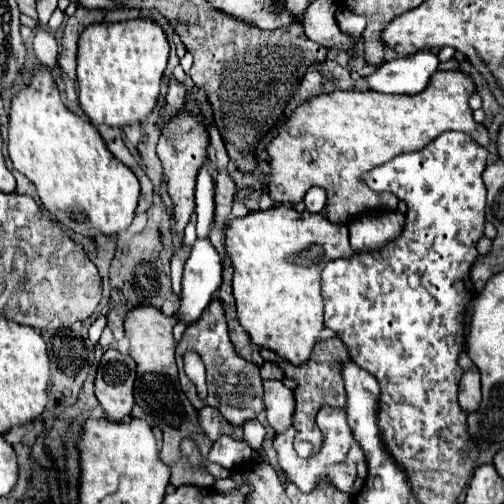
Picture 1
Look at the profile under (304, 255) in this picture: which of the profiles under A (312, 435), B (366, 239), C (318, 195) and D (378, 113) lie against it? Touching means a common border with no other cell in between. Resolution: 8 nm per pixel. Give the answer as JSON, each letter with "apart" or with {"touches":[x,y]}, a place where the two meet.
{"A":{"touches":[286,359]},"B":{"touches":[348,237]},"C":{"touches":[314,212]},"D":{"touches":[332,221]}}

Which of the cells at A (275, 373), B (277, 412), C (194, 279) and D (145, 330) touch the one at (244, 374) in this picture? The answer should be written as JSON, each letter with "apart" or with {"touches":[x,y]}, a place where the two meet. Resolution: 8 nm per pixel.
{"A":{"touches":[259,374]},"B":{"touches":[262,396]},"C":{"touches":[202,313]},"D":{"touches":[178,381]}}

